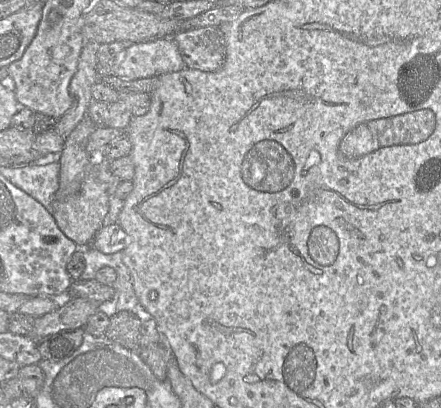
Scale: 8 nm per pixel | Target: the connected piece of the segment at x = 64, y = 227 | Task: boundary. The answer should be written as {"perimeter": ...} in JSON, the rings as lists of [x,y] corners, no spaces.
{"perimeter":[[[92,166],[75,194],[61,201],[53,200],[51,214],[60,230],[80,248],[91,246],[96,233],[103,227],[108,209],[107,185],[97,178]]]}

